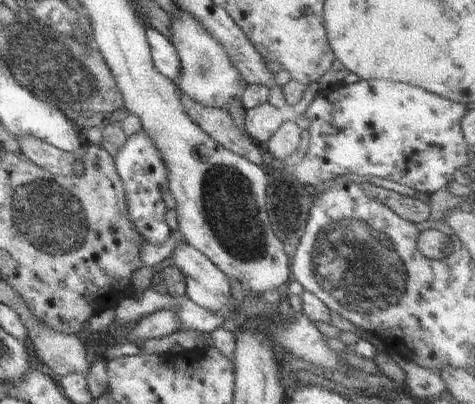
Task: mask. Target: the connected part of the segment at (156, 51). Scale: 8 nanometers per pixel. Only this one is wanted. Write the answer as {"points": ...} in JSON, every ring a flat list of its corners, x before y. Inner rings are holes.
{"points":[[154,28,145,29,146,37,151,47,152,61,156,70,174,83,177,82,180,71,180,60,176,55,175,48,173,48,170,40,158,30]]}

